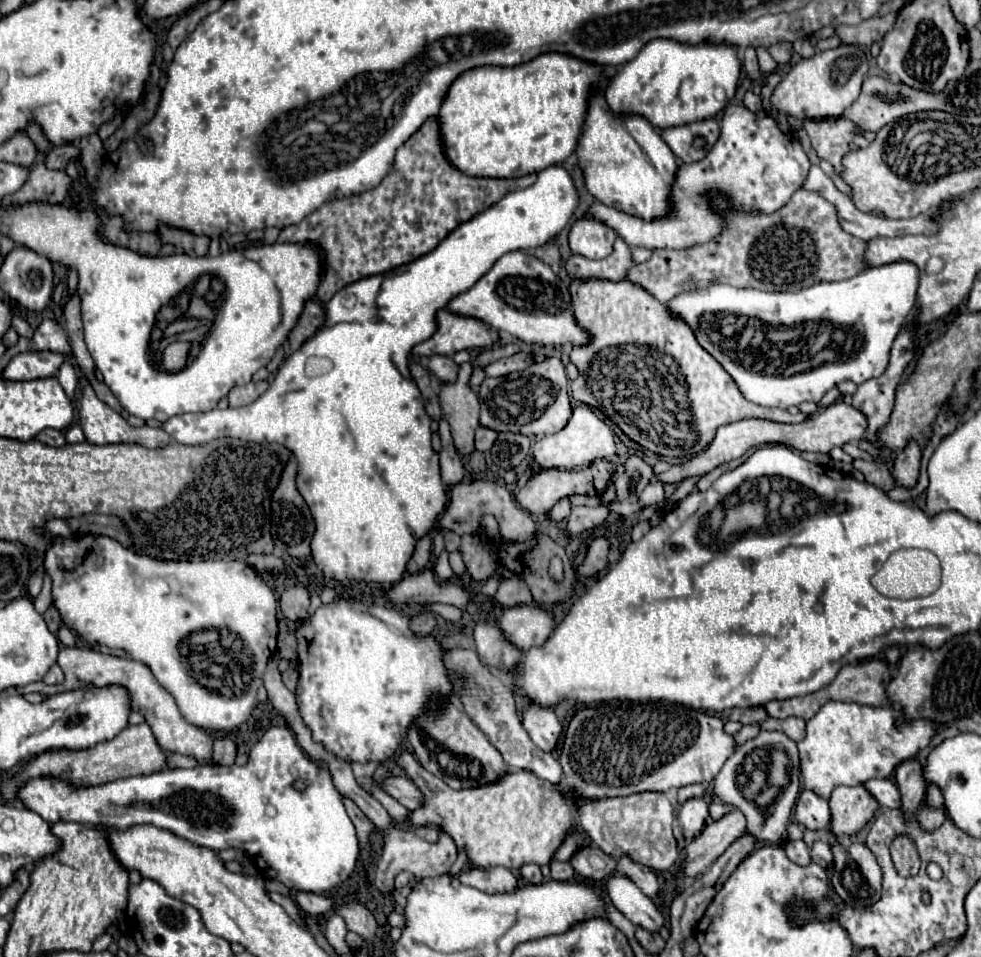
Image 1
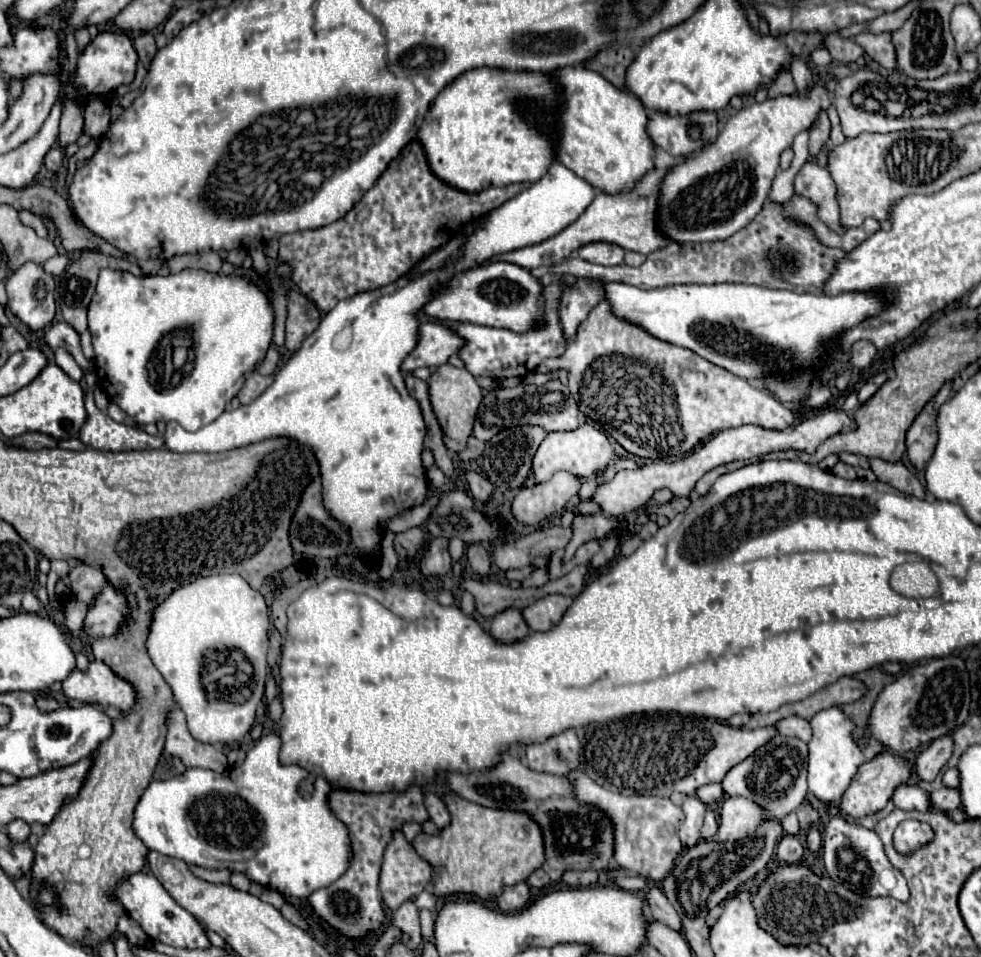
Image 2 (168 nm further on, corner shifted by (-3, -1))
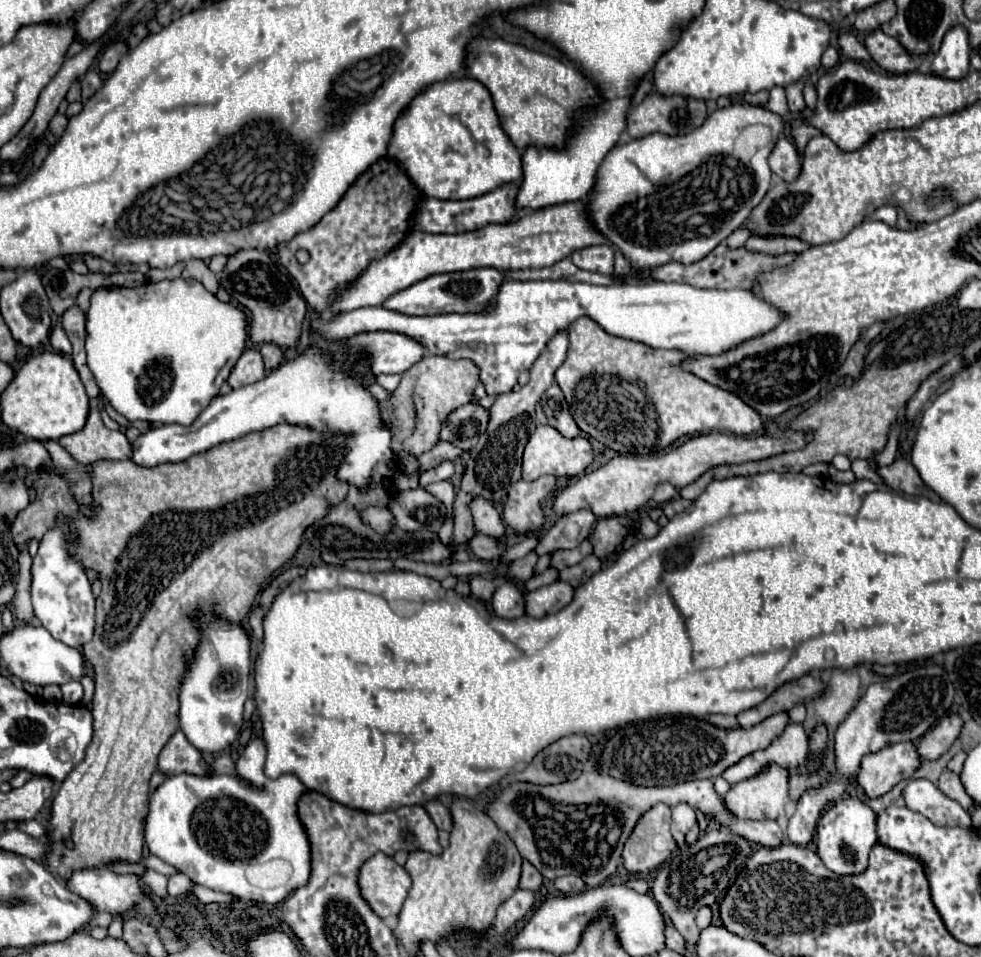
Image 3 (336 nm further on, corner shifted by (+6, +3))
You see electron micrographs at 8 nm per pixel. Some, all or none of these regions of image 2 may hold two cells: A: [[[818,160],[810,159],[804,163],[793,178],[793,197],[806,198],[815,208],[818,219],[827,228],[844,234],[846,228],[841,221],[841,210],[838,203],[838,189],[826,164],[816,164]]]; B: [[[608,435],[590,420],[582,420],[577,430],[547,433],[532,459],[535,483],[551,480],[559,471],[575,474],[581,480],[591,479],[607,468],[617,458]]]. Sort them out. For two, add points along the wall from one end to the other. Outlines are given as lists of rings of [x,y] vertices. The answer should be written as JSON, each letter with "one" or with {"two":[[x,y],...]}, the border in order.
{"A":"one","B":"one"}

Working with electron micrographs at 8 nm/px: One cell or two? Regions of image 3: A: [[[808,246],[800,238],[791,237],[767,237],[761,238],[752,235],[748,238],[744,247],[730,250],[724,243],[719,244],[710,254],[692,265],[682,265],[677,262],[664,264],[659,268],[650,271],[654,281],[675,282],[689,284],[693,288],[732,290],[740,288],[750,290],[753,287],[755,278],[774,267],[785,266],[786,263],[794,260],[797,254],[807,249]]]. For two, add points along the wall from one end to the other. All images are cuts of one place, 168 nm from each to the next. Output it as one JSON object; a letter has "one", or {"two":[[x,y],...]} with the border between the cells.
{"A":{"two":[[744,247],[749,251],[769,255],[780,255],[788,252],[795,255]]}}

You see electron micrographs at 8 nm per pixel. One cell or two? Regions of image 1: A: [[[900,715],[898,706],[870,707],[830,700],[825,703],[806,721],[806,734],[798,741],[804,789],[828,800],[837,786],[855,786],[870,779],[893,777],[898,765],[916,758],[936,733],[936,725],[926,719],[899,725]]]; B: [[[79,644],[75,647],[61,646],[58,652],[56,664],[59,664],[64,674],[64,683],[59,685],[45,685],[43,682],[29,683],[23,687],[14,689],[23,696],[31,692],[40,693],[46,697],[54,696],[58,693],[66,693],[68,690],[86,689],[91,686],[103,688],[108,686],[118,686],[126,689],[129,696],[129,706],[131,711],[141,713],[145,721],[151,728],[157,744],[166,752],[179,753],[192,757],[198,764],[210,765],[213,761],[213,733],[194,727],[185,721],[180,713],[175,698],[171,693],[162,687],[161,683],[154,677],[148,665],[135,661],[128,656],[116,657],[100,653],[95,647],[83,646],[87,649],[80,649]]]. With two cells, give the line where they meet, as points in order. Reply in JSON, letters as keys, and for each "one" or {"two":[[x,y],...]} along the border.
{"A":"one","B":"one"}

